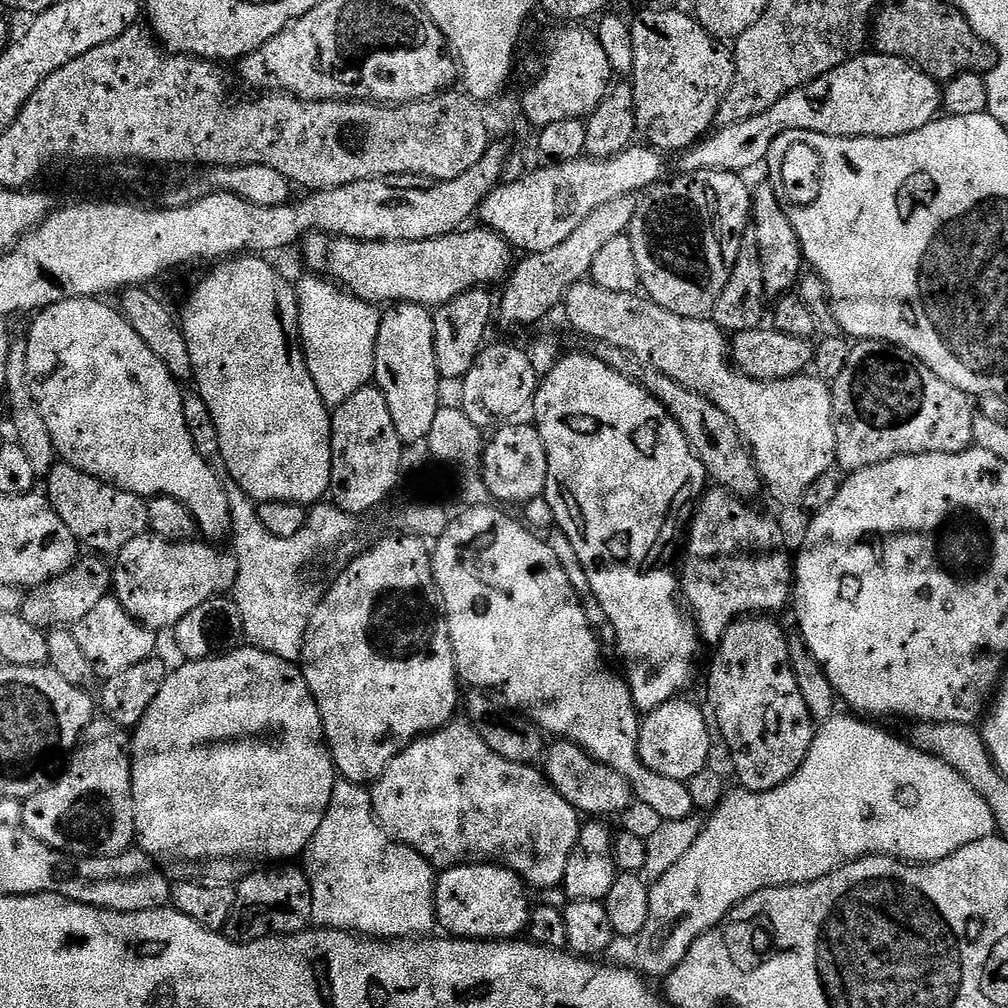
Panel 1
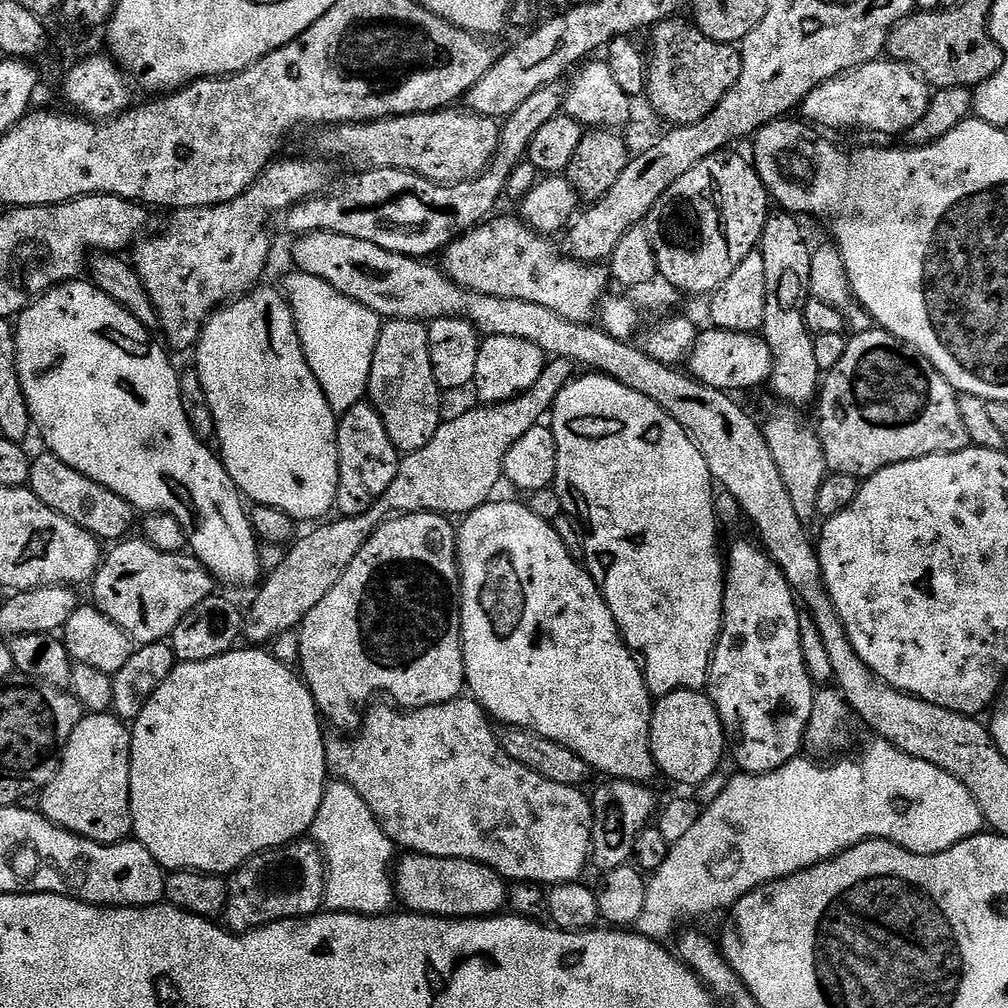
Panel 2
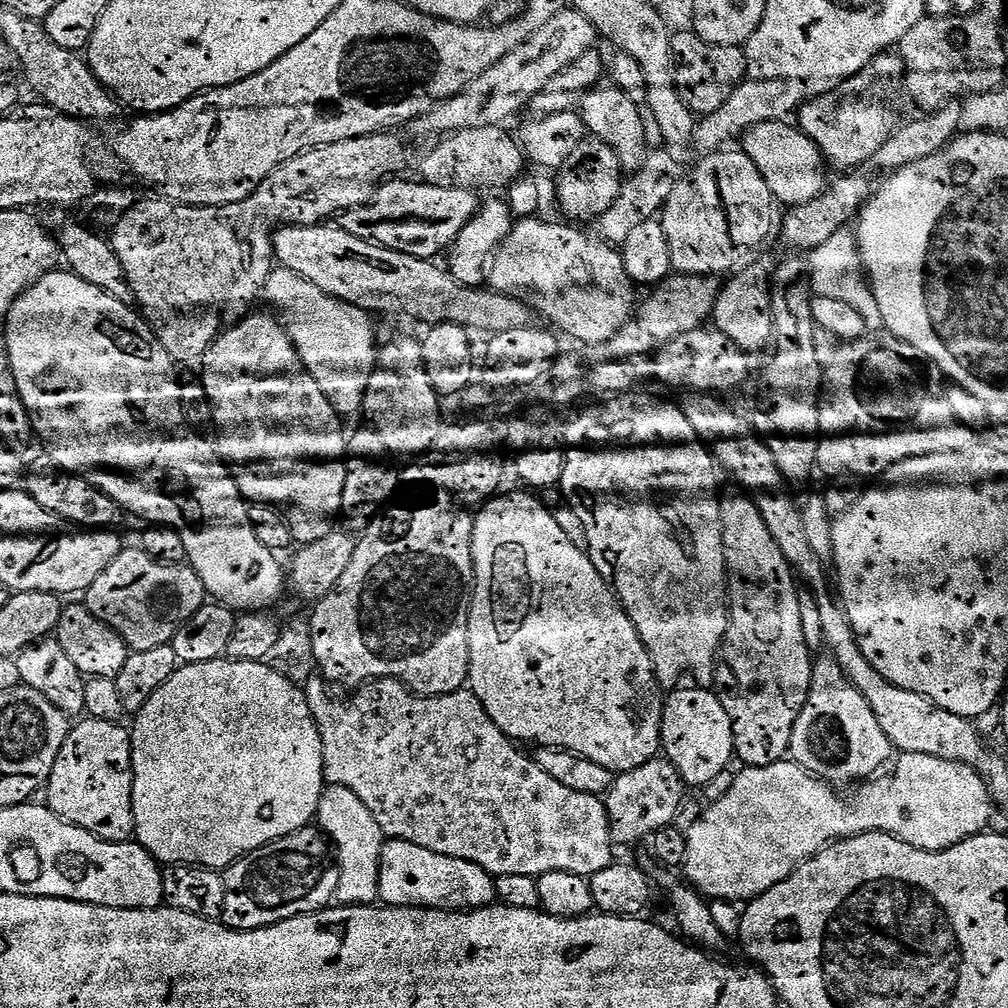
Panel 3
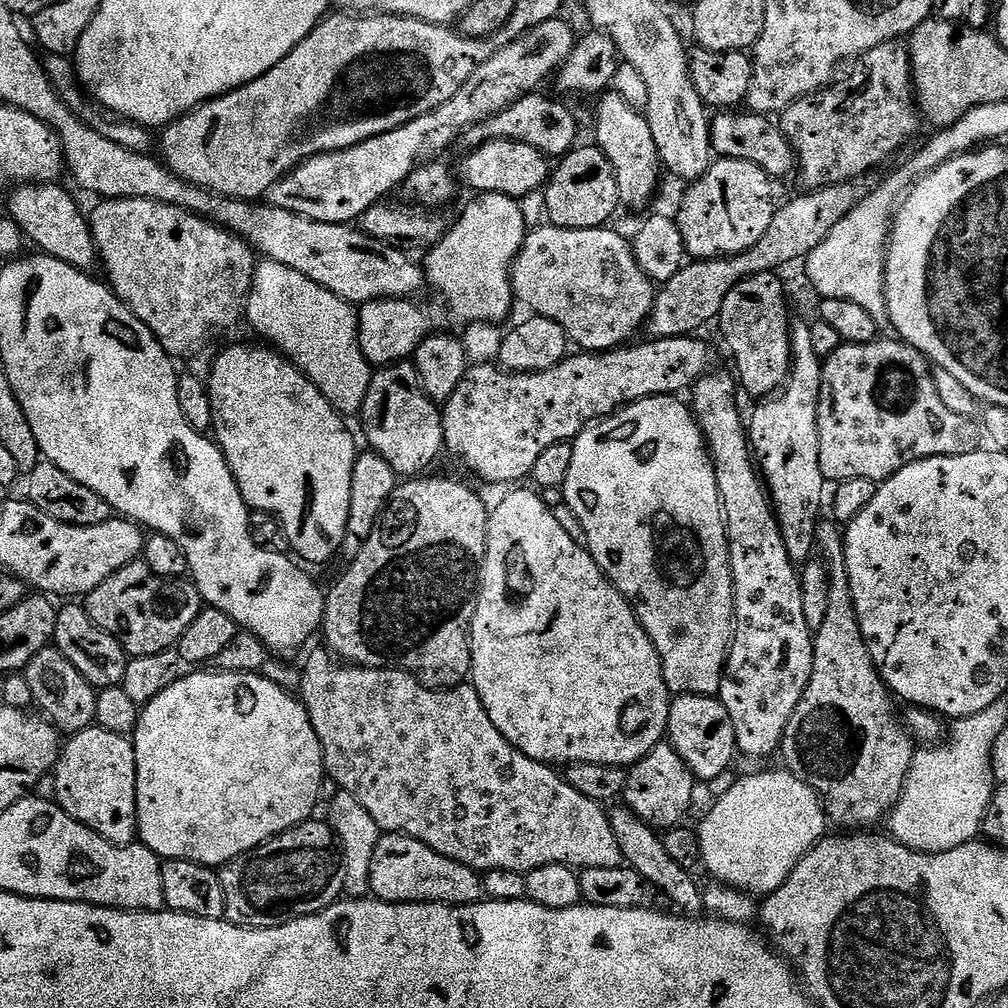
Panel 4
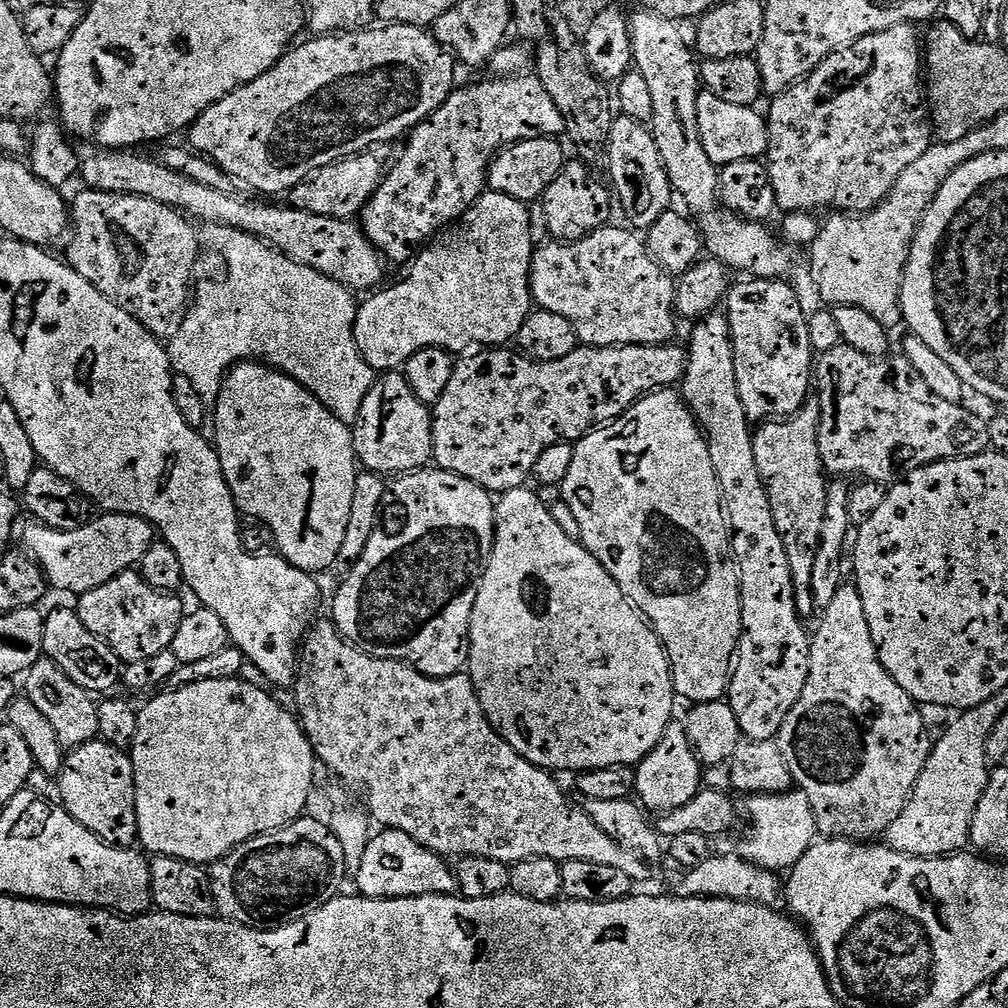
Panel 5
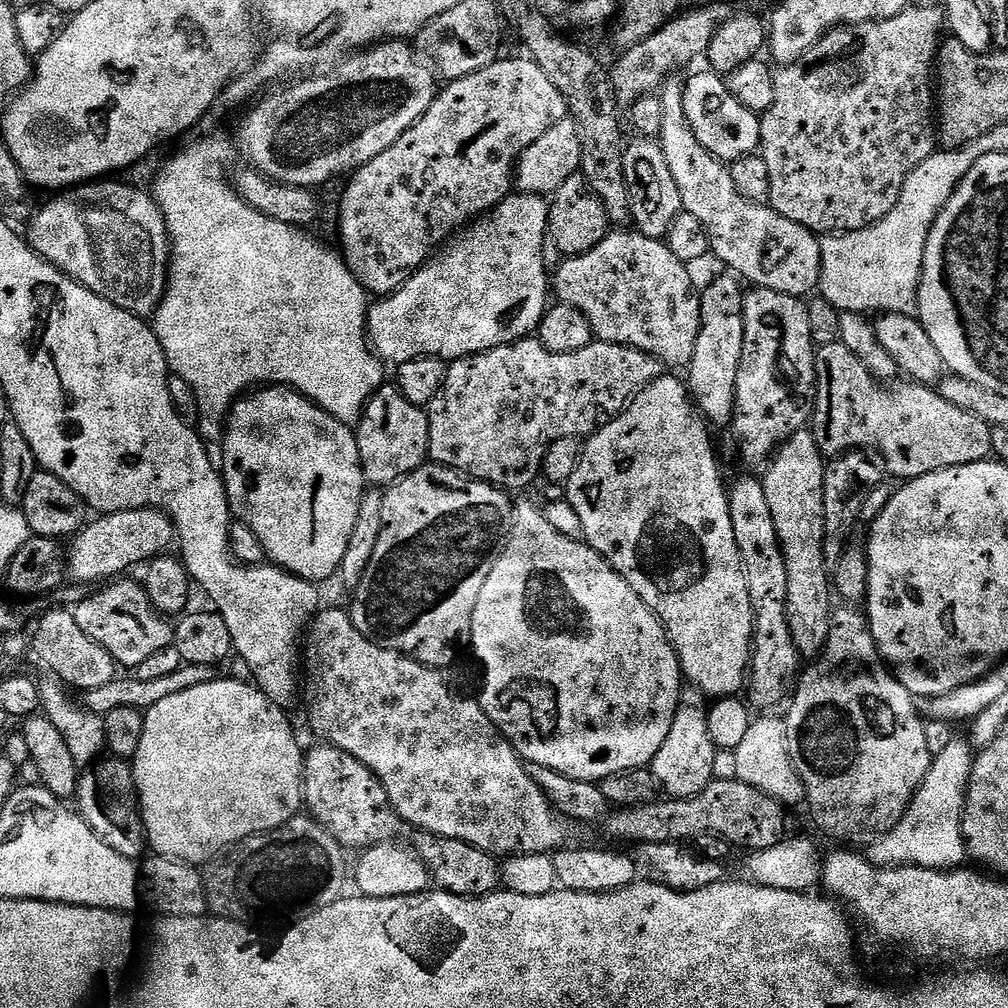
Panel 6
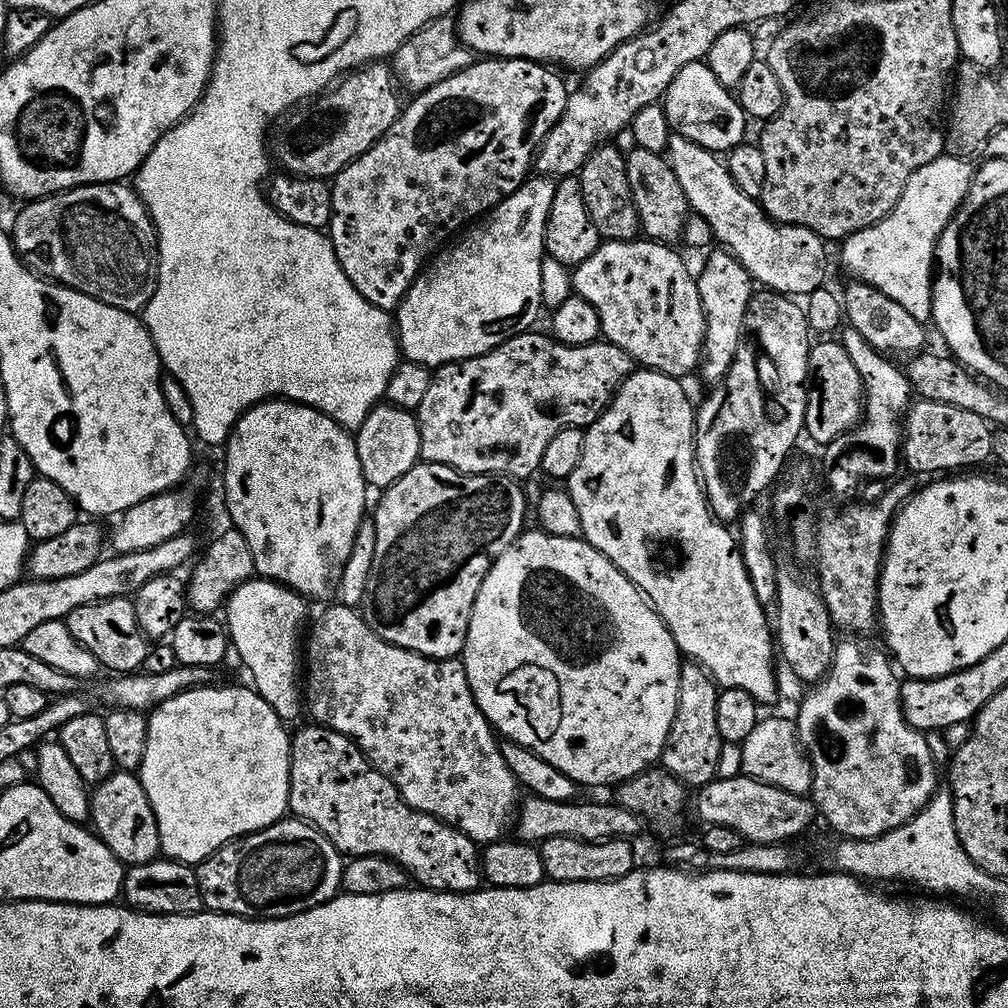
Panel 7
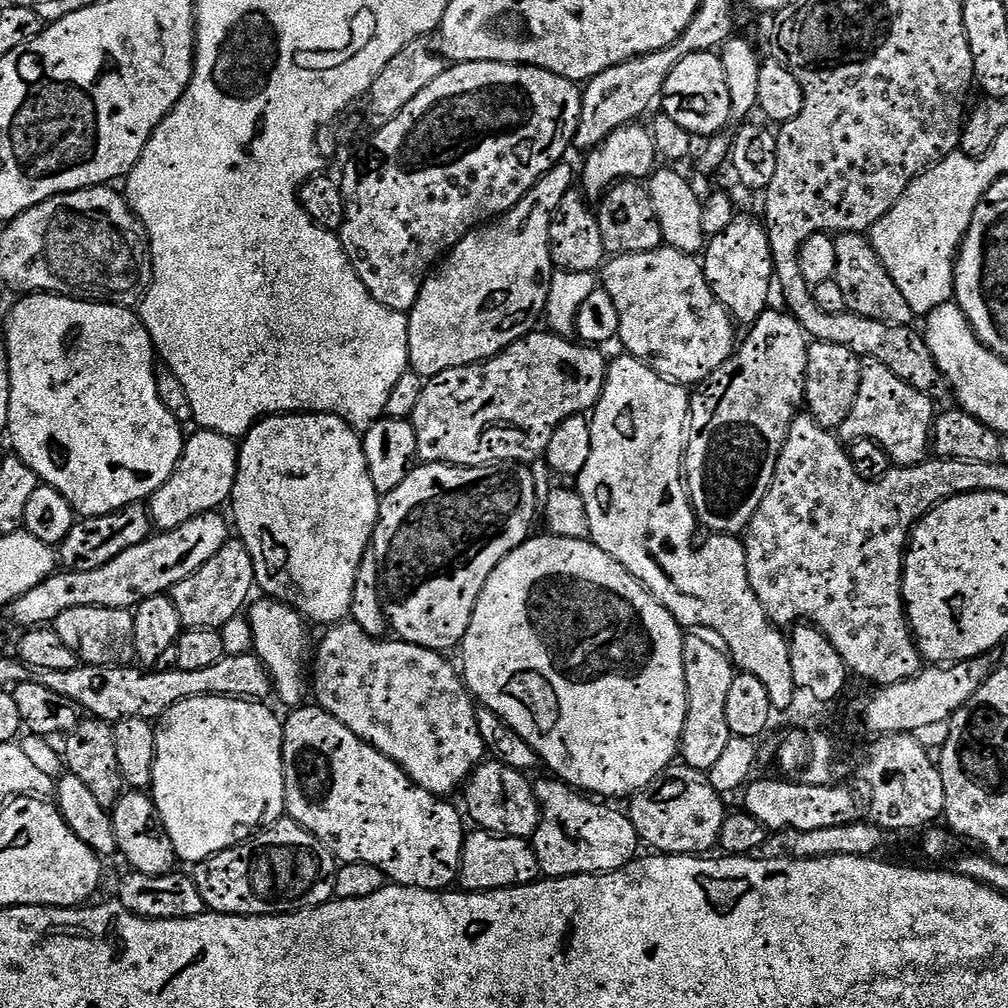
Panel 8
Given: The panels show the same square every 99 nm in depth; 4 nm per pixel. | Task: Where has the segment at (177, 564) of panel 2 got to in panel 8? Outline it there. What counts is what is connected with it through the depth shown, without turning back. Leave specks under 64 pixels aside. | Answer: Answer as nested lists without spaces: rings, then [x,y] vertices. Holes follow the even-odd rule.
[[[74,606],[54,621],[54,631],[66,646],[70,646],[80,664],[93,664],[107,668],[122,668],[136,660],[134,646],[134,618],[127,608],[99,608]]]

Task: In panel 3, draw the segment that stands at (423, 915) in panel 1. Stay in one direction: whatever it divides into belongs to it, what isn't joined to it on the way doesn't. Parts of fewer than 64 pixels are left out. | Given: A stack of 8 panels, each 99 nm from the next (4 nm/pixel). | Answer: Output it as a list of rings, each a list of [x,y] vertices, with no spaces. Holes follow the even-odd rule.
[[[328,784],[316,815],[319,827],[334,845],[336,863],[340,865],[336,900],[344,906],[375,905],[380,895],[378,874],[386,837],[378,822],[374,822],[374,814],[366,810],[362,798],[358,798],[354,790],[346,790],[346,786]]]

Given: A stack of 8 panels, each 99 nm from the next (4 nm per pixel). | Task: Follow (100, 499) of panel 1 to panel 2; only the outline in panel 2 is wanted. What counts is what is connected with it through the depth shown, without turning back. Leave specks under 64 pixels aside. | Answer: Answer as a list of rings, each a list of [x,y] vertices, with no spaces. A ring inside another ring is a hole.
[[[37,455],[33,459],[29,483],[32,492],[43,504],[50,506],[50,510],[82,526],[82,530],[86,530],[101,542],[123,541],[135,524],[137,527],[137,509],[133,508],[130,502],[126,502],[126,498],[118,498],[114,490],[106,490],[106,486],[98,486],[98,482],[86,478],[86,474],[78,474],[78,470],[66,466],[66,462],[62,462],[57,456],[43,455]]]

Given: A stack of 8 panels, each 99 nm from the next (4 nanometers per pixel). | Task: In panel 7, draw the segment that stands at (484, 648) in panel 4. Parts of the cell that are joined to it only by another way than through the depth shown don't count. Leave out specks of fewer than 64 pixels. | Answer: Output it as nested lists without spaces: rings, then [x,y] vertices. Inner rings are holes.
[[[543,530],[525,531],[517,538],[499,560],[493,564],[486,578],[487,584],[504,584],[504,568],[524,568],[516,580],[524,580],[528,576],[528,568],[560,568],[564,576],[572,576],[580,588],[588,588],[592,596],[600,596],[608,608],[612,608],[612,616],[616,616],[616,628],[620,628],[620,644],[616,644],[616,652],[608,652],[596,668],[580,668],[576,672],[576,692],[568,692],[572,688],[572,672],[556,660],[556,656],[548,656],[548,668],[552,672],[540,672],[540,692],[544,692],[544,680],[548,680],[548,692],[552,692],[552,684],[560,684],[560,708],[520,708],[520,692],[532,692],[532,680],[524,676],[524,680],[508,680],[508,692],[516,692],[516,696],[508,696],[508,700],[516,700],[516,704],[504,704],[504,680],[500,680],[500,672],[496,672],[496,664],[488,668],[488,676],[496,676],[496,680],[480,680],[476,672],[480,672],[480,664],[476,668],[464,668],[472,687],[474,698],[482,710],[482,714],[491,722],[493,729],[505,741],[538,754],[554,770],[562,770],[566,778],[570,778],[577,786],[584,784],[613,784],[619,786],[626,780],[632,780],[639,772],[646,772],[663,757],[666,738],[670,738],[670,726],[674,726],[674,714],[678,714],[678,682],[682,667],[682,653],[674,642],[670,630],[664,625],[664,619],[656,613],[648,602],[647,596],[636,587],[610,558],[606,558],[593,544],[581,538],[558,538]]]

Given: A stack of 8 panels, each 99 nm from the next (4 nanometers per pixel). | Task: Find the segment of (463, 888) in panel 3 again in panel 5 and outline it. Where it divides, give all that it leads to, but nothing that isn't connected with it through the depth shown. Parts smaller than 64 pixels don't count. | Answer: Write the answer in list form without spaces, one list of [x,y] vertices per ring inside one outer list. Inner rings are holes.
[[[384,828],[373,835],[366,846],[366,854],[362,854],[362,866],[354,874],[355,891],[371,900],[393,900],[394,898],[414,898],[415,896],[450,896],[457,891],[456,873],[453,865],[445,857],[423,848],[410,834],[399,832],[393,828]]]

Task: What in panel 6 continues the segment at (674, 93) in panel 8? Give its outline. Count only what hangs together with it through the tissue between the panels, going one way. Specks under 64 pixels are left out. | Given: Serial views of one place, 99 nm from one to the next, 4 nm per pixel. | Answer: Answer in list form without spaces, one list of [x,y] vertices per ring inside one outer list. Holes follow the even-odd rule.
[[[711,70],[696,72],[684,84],[685,114],[694,134],[716,159],[735,162],[744,156],[751,156],[760,146],[760,116],[746,110],[730,94],[727,83]]]

